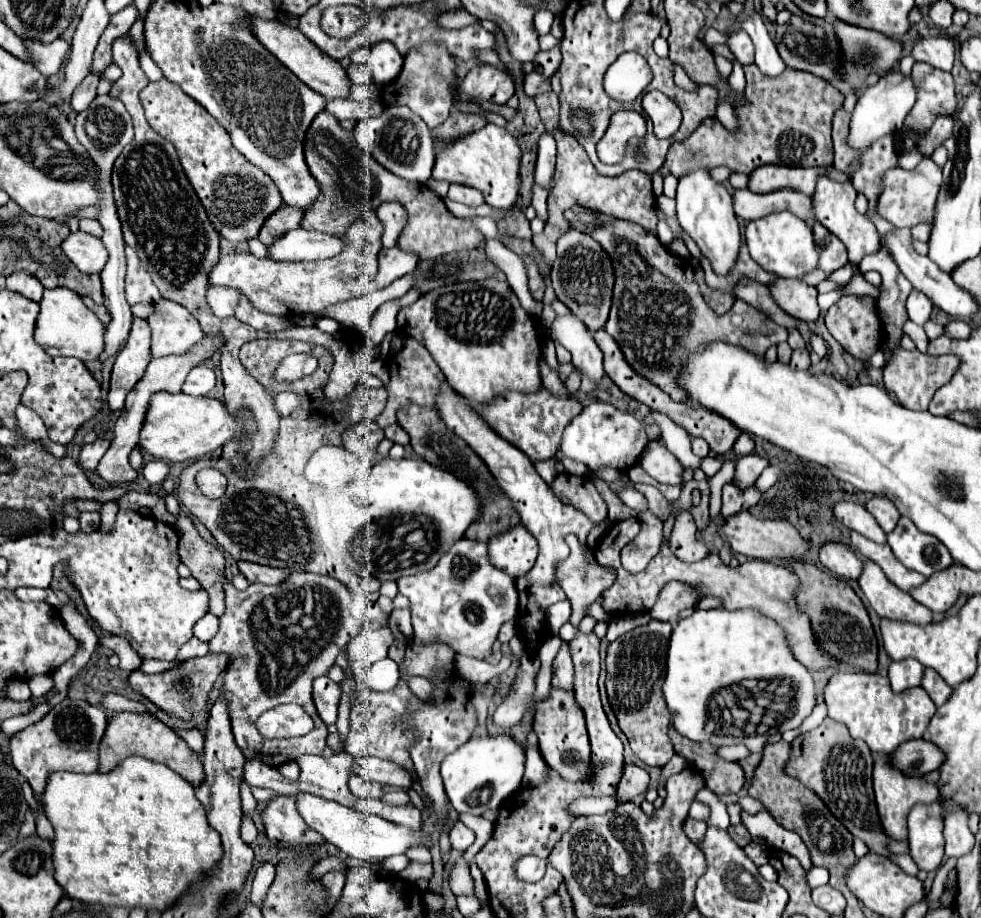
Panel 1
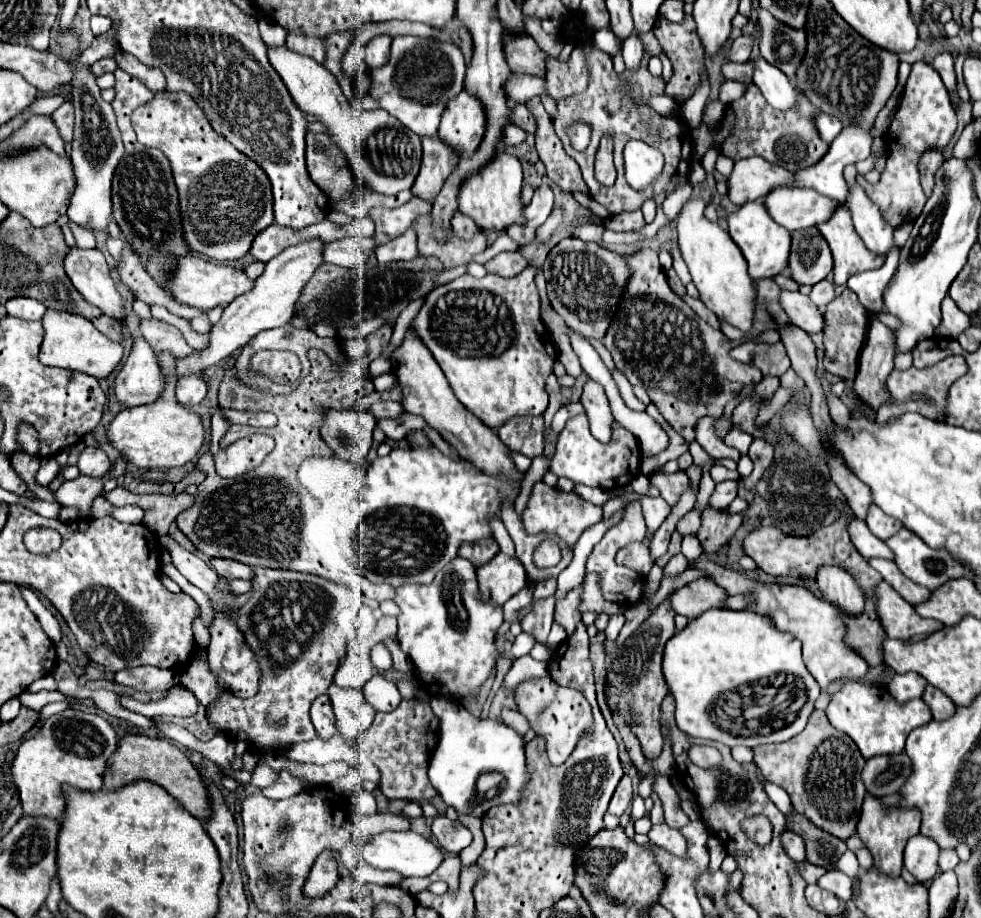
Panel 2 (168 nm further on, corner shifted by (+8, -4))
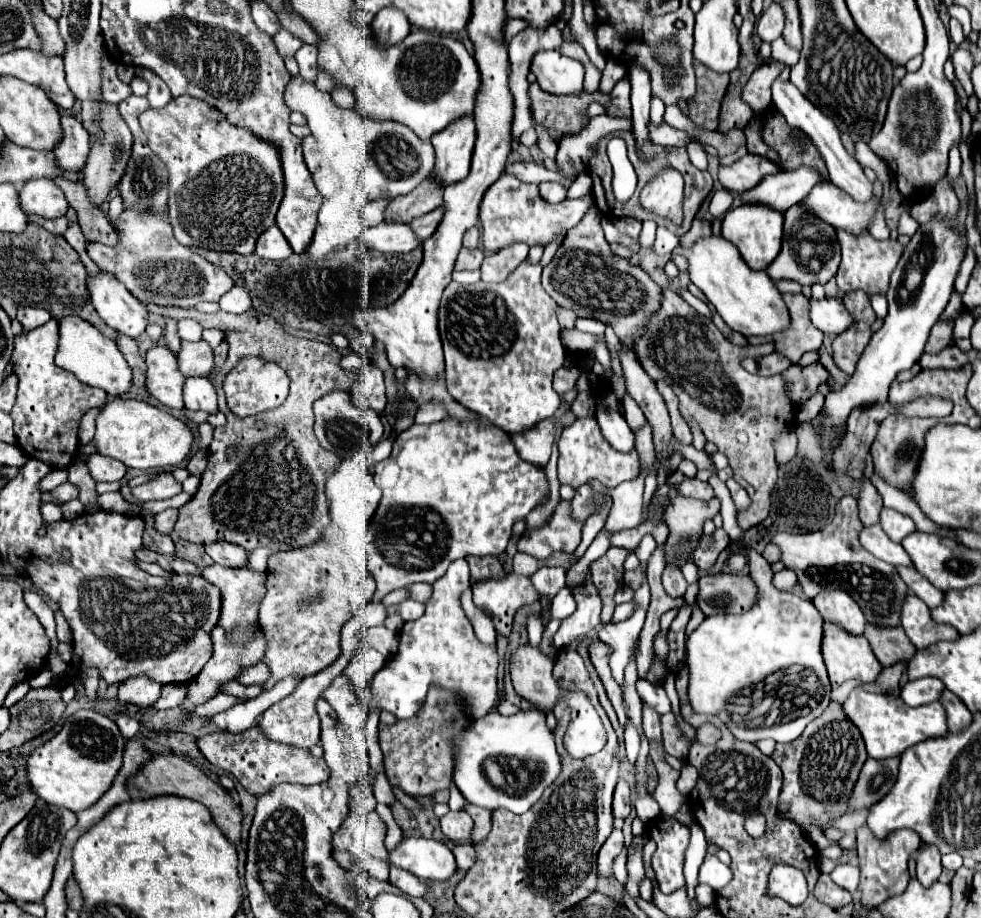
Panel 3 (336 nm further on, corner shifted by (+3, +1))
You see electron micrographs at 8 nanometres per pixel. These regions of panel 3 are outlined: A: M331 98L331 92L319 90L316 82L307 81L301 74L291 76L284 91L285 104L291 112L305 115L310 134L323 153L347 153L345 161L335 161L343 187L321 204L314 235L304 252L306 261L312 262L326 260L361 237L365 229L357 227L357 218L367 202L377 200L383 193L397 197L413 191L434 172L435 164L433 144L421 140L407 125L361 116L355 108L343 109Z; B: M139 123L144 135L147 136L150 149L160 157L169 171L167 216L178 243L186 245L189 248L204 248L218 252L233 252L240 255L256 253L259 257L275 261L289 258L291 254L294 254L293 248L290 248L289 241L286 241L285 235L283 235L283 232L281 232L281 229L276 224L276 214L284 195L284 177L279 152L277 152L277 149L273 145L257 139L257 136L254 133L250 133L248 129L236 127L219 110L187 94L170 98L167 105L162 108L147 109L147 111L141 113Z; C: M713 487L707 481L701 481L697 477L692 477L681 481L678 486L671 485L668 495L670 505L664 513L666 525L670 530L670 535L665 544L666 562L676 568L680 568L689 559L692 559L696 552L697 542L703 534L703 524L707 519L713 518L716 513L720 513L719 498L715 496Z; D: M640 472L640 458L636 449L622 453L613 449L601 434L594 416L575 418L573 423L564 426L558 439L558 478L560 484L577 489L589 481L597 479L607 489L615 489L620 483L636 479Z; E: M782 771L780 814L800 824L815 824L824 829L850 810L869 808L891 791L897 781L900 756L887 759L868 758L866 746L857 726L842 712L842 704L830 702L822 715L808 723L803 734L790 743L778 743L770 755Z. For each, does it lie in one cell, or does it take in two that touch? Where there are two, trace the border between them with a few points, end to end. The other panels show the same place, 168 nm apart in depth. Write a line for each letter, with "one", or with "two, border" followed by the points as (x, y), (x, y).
A: one
B: two, border (275, 224), (271, 224), (256, 239), (254, 252)
C: two, border (677, 486), (676, 489), (682, 495), (701, 501), (706, 501), (713, 496), (715, 497)
D: one
E: two, border (867, 757), (848, 798), (850, 809)

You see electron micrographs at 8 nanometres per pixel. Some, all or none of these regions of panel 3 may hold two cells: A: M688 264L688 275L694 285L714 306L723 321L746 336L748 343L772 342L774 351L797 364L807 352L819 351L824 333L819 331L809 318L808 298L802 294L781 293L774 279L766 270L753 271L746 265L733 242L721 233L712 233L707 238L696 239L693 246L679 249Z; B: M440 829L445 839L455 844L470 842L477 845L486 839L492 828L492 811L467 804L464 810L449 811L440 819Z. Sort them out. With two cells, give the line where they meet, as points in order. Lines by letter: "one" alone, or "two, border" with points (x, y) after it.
A: two, border (781, 293), (789, 318), (786, 326), (771, 335), (746, 336)
B: two, border (463, 810), (472, 818), (473, 822), (469, 837), (470, 841)

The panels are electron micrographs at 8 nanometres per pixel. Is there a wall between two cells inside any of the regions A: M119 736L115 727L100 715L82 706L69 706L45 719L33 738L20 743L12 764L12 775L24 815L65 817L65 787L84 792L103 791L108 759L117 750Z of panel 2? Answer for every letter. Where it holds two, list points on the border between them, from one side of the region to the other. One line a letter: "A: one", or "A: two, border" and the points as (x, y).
A: one

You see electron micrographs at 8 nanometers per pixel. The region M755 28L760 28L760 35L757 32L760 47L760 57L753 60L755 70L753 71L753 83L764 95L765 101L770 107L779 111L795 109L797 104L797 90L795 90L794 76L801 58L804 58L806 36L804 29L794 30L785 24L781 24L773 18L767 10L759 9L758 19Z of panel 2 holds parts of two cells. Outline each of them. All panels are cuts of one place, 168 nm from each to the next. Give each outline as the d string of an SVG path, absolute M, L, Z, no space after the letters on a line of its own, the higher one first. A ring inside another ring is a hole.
M761 8L757 20L755 28L760 28L760 35L757 32L760 57L776 66L794 82L796 69L801 58L804 58L807 43L804 29L794 30L781 24L767 10Z
M758 57L753 60L753 83L764 95L765 101L770 107L779 111L795 109L797 104L797 90L794 82L784 75L784 72L765 62L764 58Z

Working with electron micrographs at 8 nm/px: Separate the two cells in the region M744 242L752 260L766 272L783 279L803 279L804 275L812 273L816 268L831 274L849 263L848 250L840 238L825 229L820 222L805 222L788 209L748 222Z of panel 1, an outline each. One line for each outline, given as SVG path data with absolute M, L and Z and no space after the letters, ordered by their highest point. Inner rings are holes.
M786 209L748 222L744 242L750 257L768 273L783 279L803 279L819 267L820 250L814 239L812 223Z
M812 222L814 239L819 246L820 259L819 269L824 273L831 274L835 270L839 270L842 266L849 263L848 250L844 242L840 241L835 234L825 229L825 226L820 225L820 222Z

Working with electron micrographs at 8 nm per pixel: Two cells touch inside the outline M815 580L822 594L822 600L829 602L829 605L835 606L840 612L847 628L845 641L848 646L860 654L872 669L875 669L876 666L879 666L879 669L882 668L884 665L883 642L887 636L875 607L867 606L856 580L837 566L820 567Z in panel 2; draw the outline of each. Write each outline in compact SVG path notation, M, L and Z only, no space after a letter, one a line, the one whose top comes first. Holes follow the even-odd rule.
M820 567L815 580L822 600L835 606L837 611L849 617L860 616L866 611L867 604L856 580L840 567Z
M866 606L866 611L860 616L849 617L840 612L847 628L846 643L851 646L861 658L866 660L872 669L884 665L883 642L885 635L882 621L874 606Z

